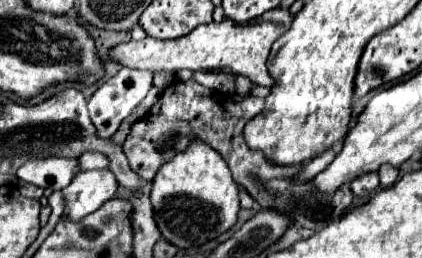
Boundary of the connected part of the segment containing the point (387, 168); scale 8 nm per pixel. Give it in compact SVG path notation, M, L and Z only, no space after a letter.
M384 164L380 170L380 188L390 188L396 180L398 180L398 168L390 166L390 164Z

